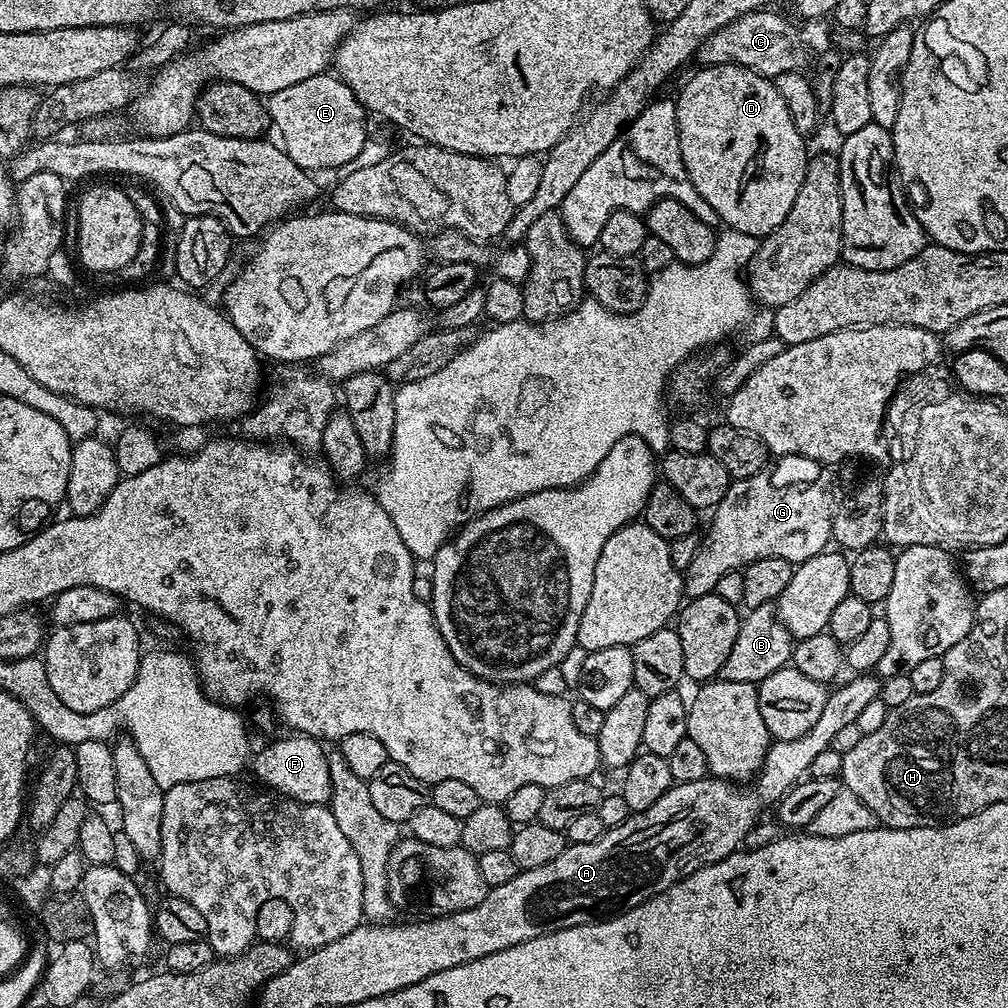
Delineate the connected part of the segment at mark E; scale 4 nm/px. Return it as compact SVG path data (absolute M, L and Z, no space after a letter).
M320 73L306 78L297 85L286 86L276 91L267 99L266 107L269 112L269 121L277 128L282 140L281 145L293 162L307 172L317 172L322 168L337 170L346 162L355 158L368 139L366 133L367 113L358 102L353 91L346 86L344 80L333 73Z

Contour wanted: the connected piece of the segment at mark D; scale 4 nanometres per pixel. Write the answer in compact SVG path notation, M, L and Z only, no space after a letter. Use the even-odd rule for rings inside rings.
M713 64L699 69L684 84L680 96L675 97L676 113L678 114L678 138L680 139L680 149L682 150L682 162L688 171L690 182L694 182L694 190L702 194L710 206L714 206L714 214L718 214L720 224L725 229L742 234L750 234L757 238L769 236L774 229L782 226L786 214L790 214L790 206L794 206L794 198L798 198L798 189L802 186L802 178L806 174L810 149L806 145L806 137L798 134L798 129L794 126L794 121L790 118L790 110L786 110L786 101L782 99L782 94L778 94L775 83L769 77L758 74L749 68L743 68L737 64Z

